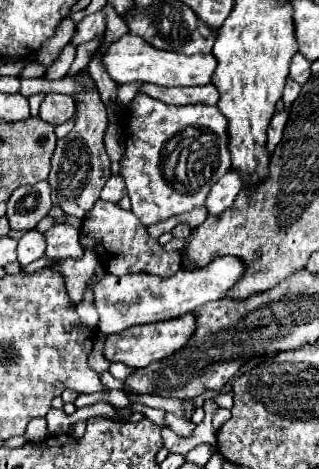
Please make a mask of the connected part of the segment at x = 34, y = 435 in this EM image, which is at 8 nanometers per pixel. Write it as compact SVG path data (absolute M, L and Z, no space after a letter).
M33 419L29 425L27 425L27 429L25 429L25 439L27 441L31 441L31 443L39 443L39 441L43 441L43 439L47 439L47 423L45 423L45 419Z

